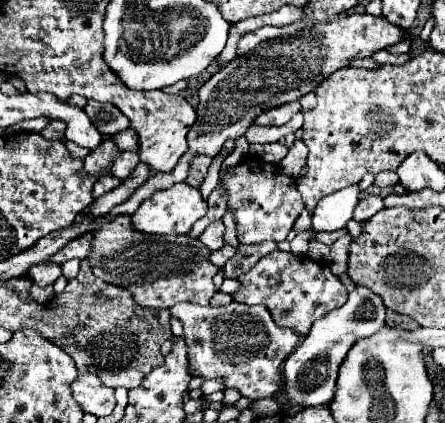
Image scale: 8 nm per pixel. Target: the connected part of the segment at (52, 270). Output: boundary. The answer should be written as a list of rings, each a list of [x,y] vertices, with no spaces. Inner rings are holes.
[[[38,263],[28,273],[32,275],[32,281],[36,285],[52,285],[62,275],[62,269],[60,265],[54,265],[54,263],[42,263],[42,265]]]

